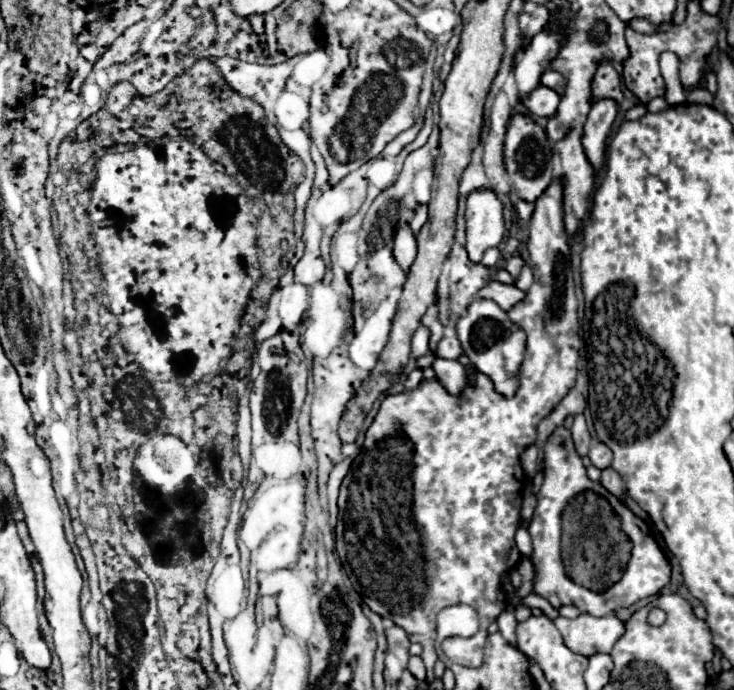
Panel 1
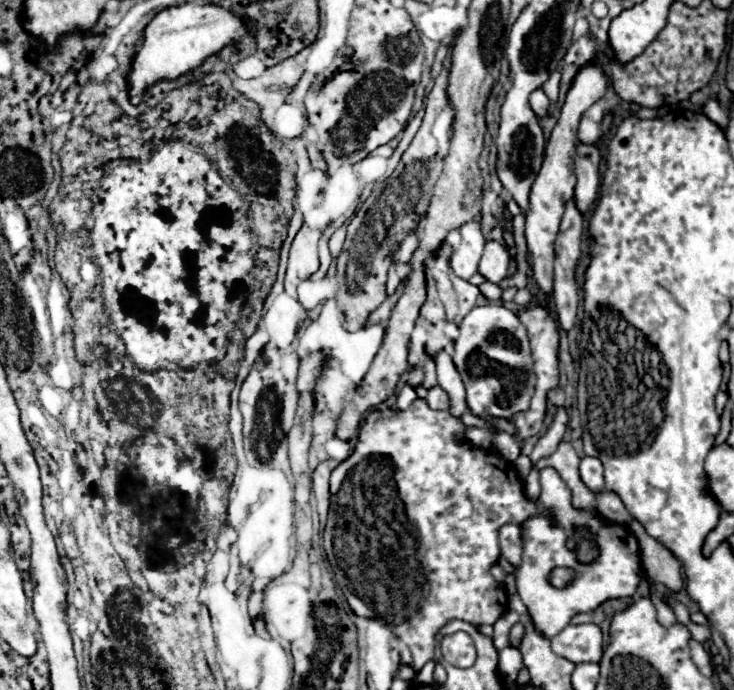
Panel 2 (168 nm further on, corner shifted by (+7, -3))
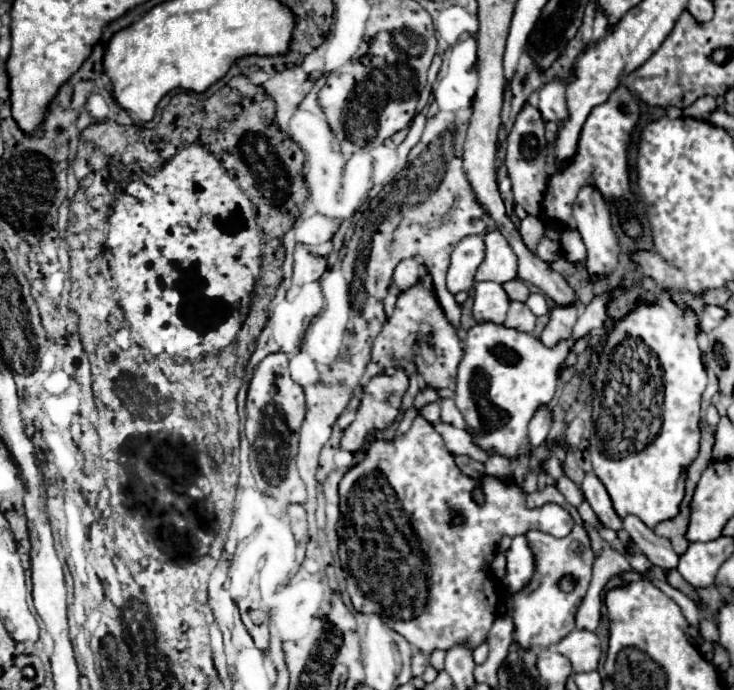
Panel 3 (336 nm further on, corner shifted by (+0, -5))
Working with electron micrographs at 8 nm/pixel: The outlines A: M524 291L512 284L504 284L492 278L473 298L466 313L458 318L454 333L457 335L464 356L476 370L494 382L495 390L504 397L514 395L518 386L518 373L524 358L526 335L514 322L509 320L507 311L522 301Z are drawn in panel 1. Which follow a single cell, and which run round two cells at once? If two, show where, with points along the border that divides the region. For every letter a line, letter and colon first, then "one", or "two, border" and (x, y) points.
A: two, border (476, 296), (494, 301), (506, 312)

